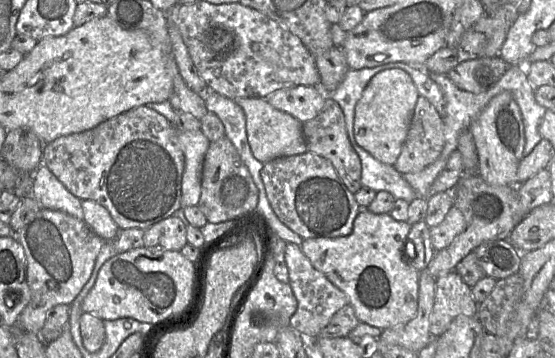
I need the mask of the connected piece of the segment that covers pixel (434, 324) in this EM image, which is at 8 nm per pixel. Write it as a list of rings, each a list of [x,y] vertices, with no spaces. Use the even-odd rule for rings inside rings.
[[[450,272],[435,281],[434,306],[430,314],[432,338],[442,335],[451,321],[459,316],[476,316],[478,304],[471,289],[456,272]]]

